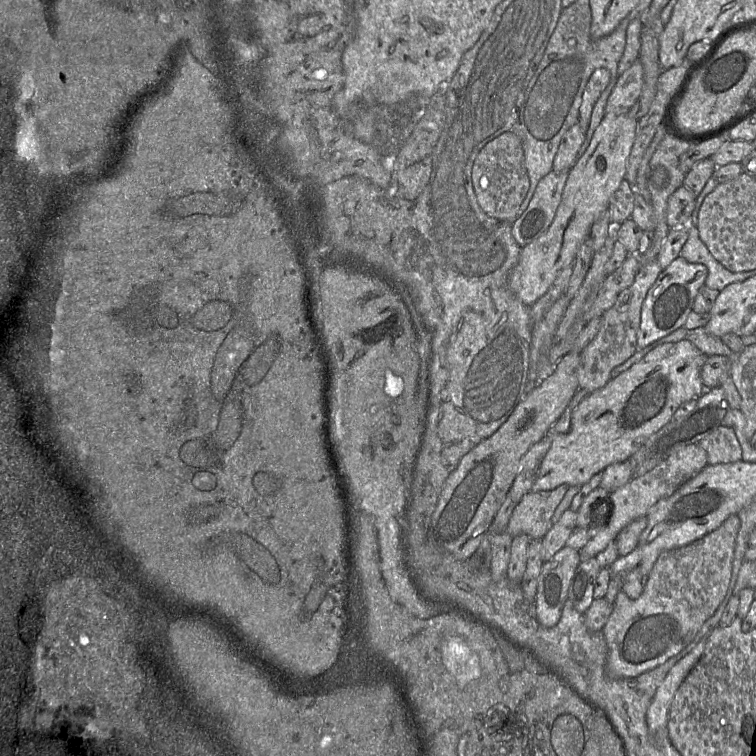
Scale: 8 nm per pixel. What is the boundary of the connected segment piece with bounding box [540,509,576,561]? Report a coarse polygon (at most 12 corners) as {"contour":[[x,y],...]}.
{"contour":[[565,510],[541,538],[542,561],[549,560],[575,529],[576,511]]}

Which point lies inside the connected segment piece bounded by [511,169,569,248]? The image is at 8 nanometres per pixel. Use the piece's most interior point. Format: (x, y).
(535, 220)

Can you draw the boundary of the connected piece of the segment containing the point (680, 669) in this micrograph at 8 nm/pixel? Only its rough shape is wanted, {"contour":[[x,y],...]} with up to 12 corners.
{"contour":[[706,637],[667,672],[646,713],[650,734],[667,726],[673,696],[704,651]]}

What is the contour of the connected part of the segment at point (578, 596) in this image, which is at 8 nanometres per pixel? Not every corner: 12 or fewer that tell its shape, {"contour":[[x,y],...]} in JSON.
{"contour":[[595,557],[581,560],[567,601],[584,613],[594,600],[600,569]]}

